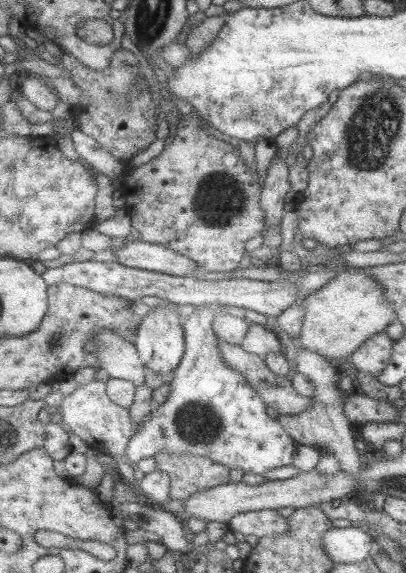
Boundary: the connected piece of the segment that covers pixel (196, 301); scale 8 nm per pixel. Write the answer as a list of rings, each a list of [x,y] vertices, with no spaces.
[[[75,258],[72,263],[50,268],[44,274],[44,277],[49,285],[71,283],[132,301],[141,299],[143,296],[155,296],[159,300],[163,298],[177,305],[193,306],[195,308],[211,304],[231,304],[233,308],[260,311],[267,317],[277,318],[297,301],[300,301],[303,297],[309,298],[313,293],[328,285],[333,277],[349,269],[352,268],[346,266],[336,271],[311,272],[305,278],[301,277],[294,283],[284,281],[282,278],[267,282],[246,277],[210,281],[199,280],[196,276],[173,276],[167,273],[133,268],[125,266],[119,261],[100,262],[96,259],[81,261]]]

